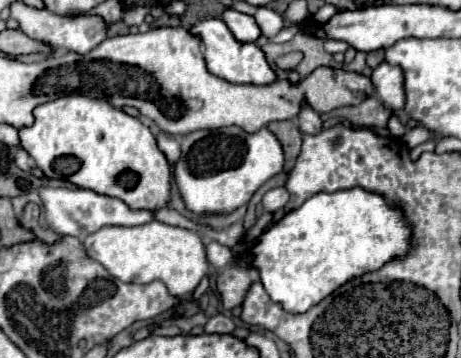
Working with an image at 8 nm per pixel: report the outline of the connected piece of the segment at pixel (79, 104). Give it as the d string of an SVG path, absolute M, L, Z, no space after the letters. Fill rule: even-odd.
M67 95L59 97L55 101L39 105L35 111L35 123L31 127L19 129L19 139L21 147L35 159L37 167L43 171L45 177L59 179L59 159L69 161L69 157L75 157L75 161L81 161L81 169L77 173L67 173L67 181L71 181L77 187L91 189L101 195L111 195L121 201L125 201L131 209L147 209L147 211L157 211L169 205L171 199L171 167L163 155L163 151L157 147L157 139L149 131L147 125L143 125L139 119L123 113L121 109L111 107L107 101L91 99L85 95ZM121 173L129 173L135 179L135 185L125 189L117 183L117 177Z

